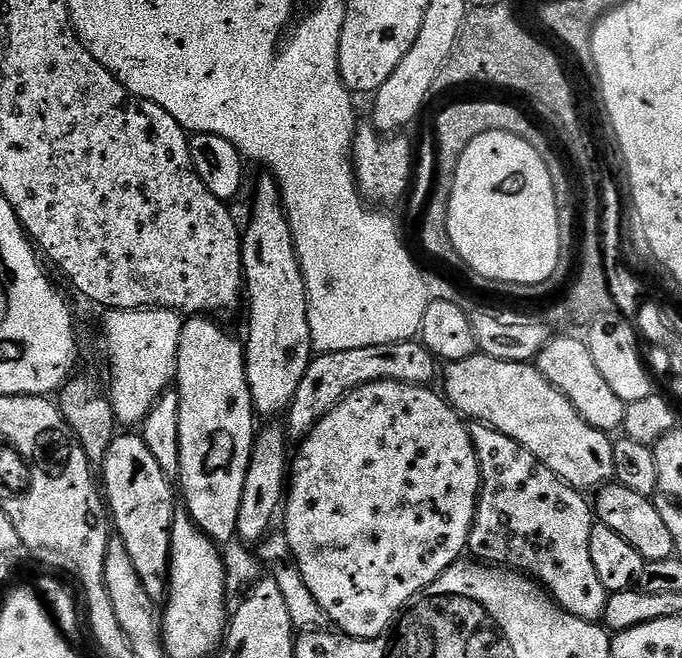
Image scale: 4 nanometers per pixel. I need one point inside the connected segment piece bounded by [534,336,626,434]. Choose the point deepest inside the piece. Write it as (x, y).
(566, 363)

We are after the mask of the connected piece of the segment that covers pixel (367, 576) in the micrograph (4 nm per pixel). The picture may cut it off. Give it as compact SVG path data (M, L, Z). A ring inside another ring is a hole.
M397 380L371 381L360 388L349 392L343 400L310 429L308 435L299 441L300 449L295 449L290 460L290 483L286 488L286 499L282 505L282 534L292 551L294 562L302 574L302 582L314 594L325 617L337 624L343 635L354 640L373 640L393 627L392 619L399 617L407 609L408 601L430 582L452 567L465 555L468 546L468 535L476 517L476 500L480 496L480 467L476 451L472 445L472 433L465 417L456 411L439 391L431 392L431 387L422 384L403 384Z

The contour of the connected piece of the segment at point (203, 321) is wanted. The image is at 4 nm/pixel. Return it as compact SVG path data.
M192 314L184 320L184 325L182 326L182 338L178 338L178 358L176 359L176 379L174 381L174 390L180 396L180 409L178 410L178 438L180 439L180 479L178 481L178 488L184 491L184 504L183 507L186 509L189 516L191 516L192 521L202 529L203 532L207 534L212 540L215 540L217 545L224 546L224 543L228 539L233 539L236 536L236 527L238 526L238 506L242 506L242 486L246 482L246 470L250 466L250 454L252 453L252 444L256 440L256 433L258 431L258 420L254 415L254 409L252 407L252 395L250 394L250 386L248 385L248 379L246 378L246 370L244 369L244 344L241 341L236 341L234 337L228 332L223 332L218 325L215 324L215 319L209 318L204 314Z

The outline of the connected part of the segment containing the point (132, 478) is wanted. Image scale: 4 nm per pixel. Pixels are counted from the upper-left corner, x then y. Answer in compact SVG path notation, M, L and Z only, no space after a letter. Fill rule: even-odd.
M139 434L115 436L110 450L106 450L102 471L104 471L102 492L106 497L115 535L124 543L131 560L134 561L134 570L138 570L138 578L142 578L142 586L146 586L146 594L150 594L152 600L163 601L168 595L168 567L172 561L172 520L178 511L178 504L172 501L173 481L169 480L166 474L162 474L162 466L158 466L158 458L150 454L150 446L146 446L144 437Z

